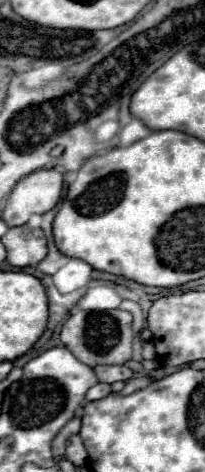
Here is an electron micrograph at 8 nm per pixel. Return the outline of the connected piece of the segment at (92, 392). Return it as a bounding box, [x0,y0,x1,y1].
[85,383,111,401]

